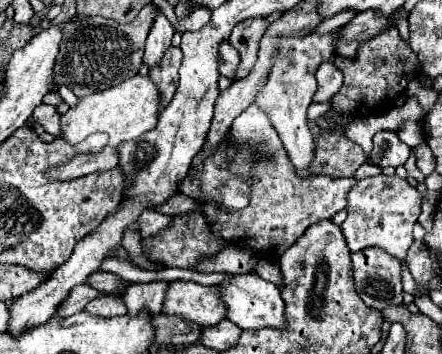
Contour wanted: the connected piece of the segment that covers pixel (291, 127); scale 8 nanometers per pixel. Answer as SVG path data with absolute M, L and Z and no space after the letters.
M333 29L331 33L325 33L325 35L311 33L305 37L279 35L277 37L277 55L275 55L269 79L261 87L261 93L257 93L257 97L255 97L255 103L267 113L271 125L279 133L289 157L291 157L291 163L295 165L299 175L309 175L307 167L313 159L313 149L315 149L315 139L307 127L307 107L311 105L313 93L317 89L315 71L325 61L333 59L339 39L341 39L341 29Z

